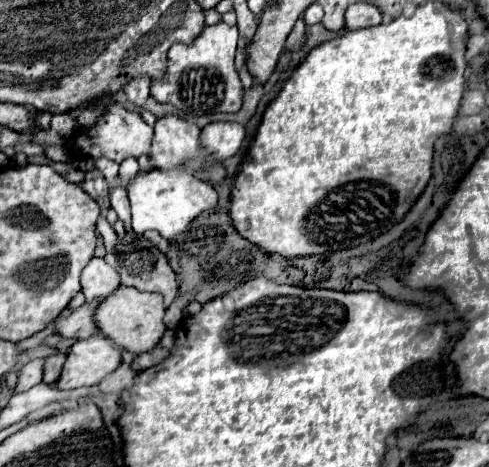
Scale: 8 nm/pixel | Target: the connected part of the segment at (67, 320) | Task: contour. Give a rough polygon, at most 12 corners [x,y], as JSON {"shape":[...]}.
{"shape":[[94,303],[60,313],[54,323],[64,339],[88,339],[92,325]]}

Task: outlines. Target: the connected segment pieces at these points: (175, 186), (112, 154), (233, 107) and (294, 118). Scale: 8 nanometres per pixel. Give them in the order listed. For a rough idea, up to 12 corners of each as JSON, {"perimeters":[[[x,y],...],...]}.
{"perimeters":[[[186,171],[128,183],[132,229],[174,239],[216,189]],[[120,105],[68,139],[72,153],[120,163],[148,155],[152,127]],[[238,29],[174,43],[150,95],[186,115],[236,113]],[[440,1],[314,47],[230,193],[266,253],[350,249],[432,177],[466,79]]]}

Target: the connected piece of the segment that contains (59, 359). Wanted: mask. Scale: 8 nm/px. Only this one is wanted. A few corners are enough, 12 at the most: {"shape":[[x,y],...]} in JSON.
{"shape":[[64,353],[46,357],[42,383],[54,383],[64,365]]}

